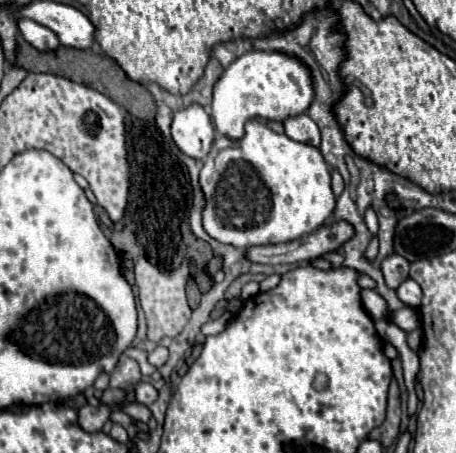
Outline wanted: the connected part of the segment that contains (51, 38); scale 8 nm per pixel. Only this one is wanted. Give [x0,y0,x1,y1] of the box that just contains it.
[17,17,59,51]

